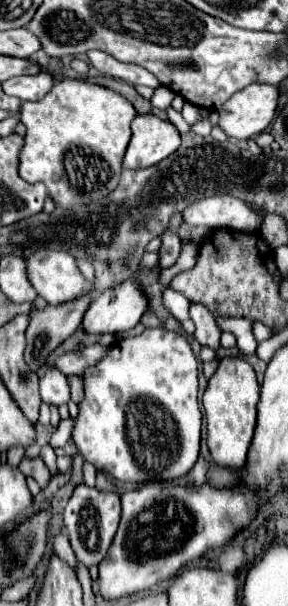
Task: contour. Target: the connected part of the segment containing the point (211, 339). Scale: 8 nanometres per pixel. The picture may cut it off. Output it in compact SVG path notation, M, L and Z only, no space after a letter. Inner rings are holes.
M191 304L189 308L190 317L195 325L194 336L204 346L213 350L220 347L221 329L217 327L214 317L210 311L201 304Z

